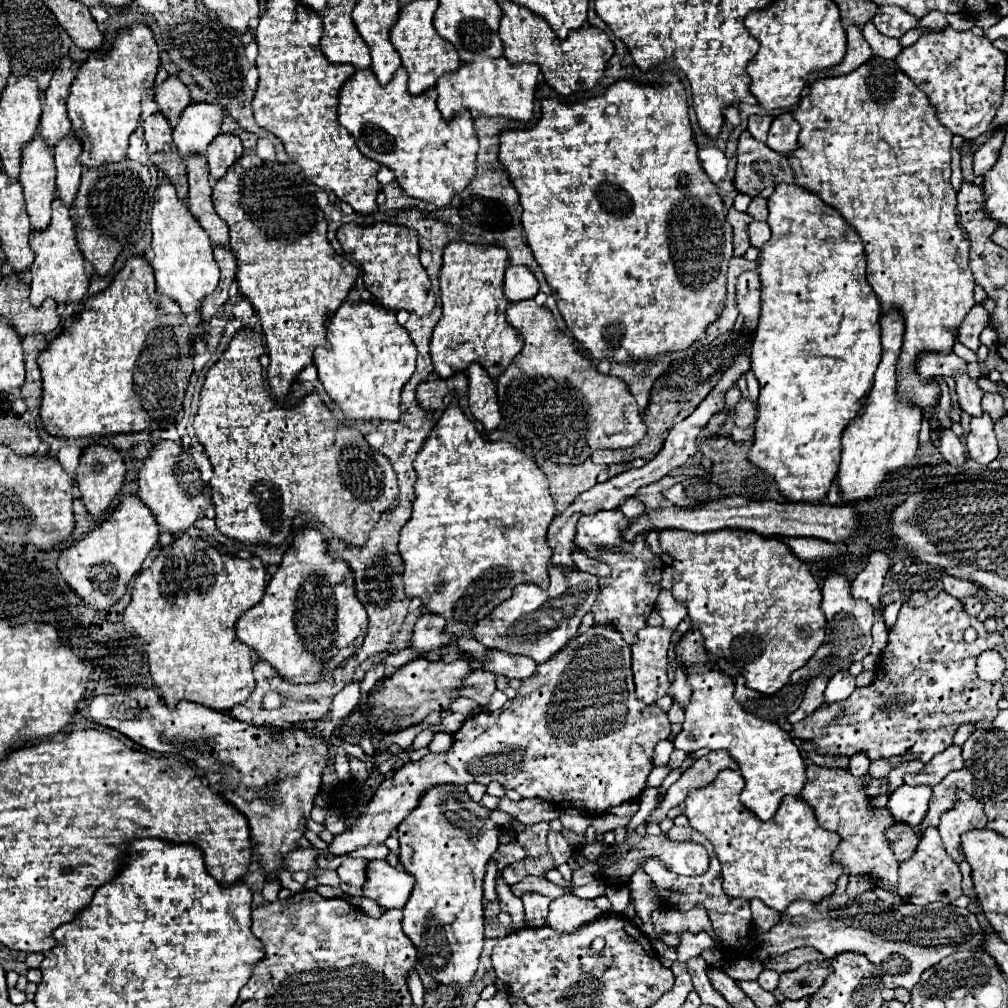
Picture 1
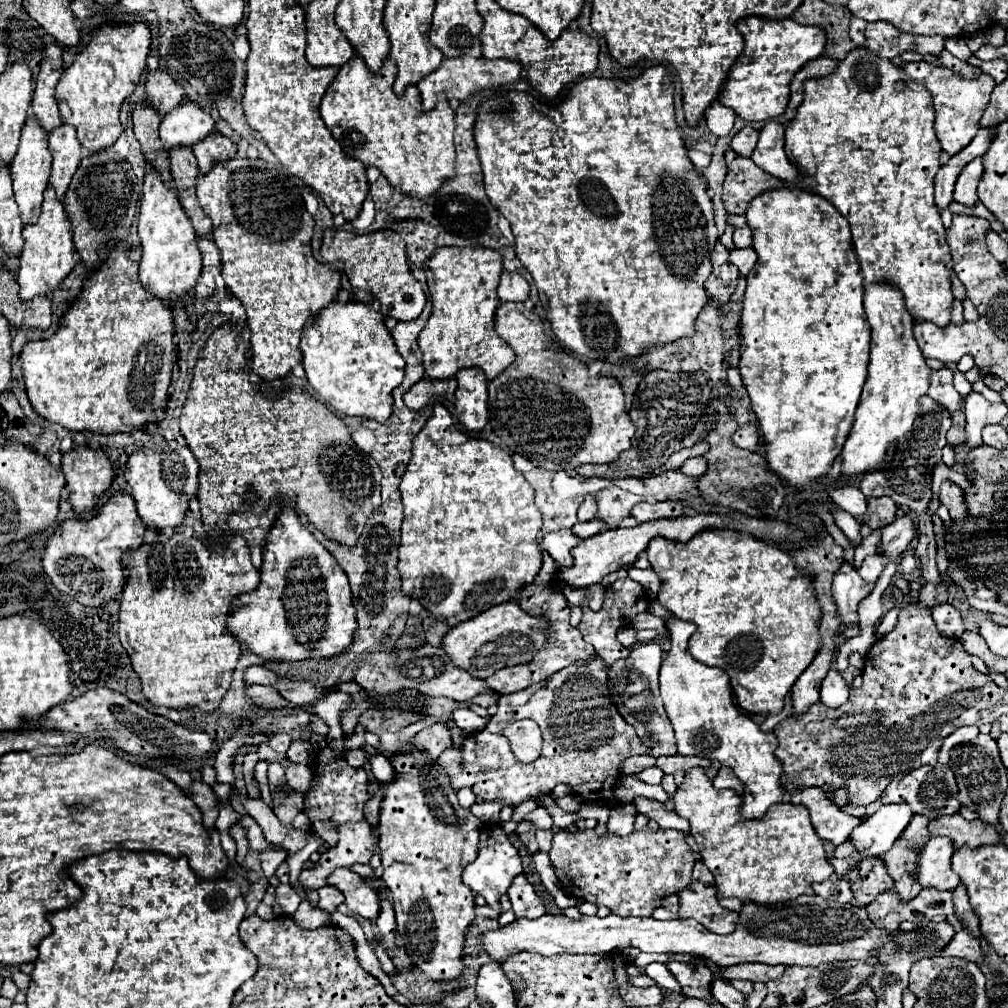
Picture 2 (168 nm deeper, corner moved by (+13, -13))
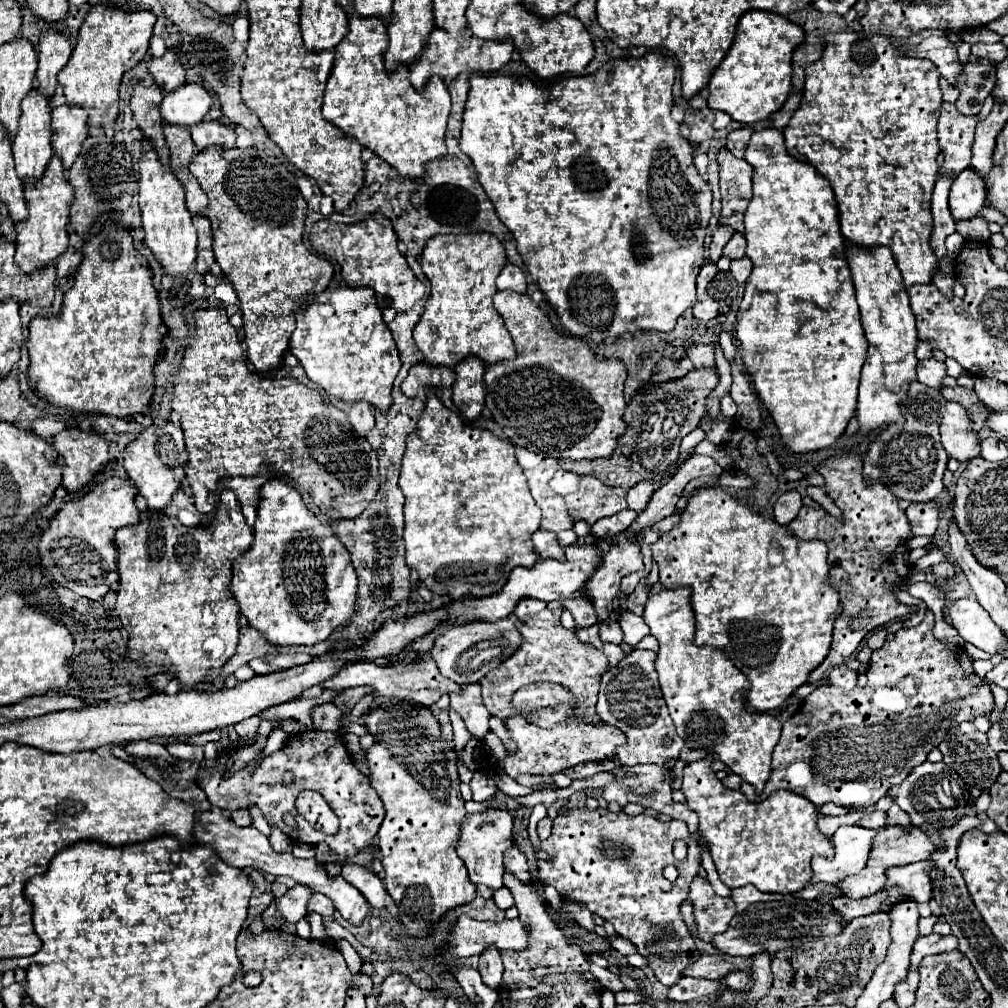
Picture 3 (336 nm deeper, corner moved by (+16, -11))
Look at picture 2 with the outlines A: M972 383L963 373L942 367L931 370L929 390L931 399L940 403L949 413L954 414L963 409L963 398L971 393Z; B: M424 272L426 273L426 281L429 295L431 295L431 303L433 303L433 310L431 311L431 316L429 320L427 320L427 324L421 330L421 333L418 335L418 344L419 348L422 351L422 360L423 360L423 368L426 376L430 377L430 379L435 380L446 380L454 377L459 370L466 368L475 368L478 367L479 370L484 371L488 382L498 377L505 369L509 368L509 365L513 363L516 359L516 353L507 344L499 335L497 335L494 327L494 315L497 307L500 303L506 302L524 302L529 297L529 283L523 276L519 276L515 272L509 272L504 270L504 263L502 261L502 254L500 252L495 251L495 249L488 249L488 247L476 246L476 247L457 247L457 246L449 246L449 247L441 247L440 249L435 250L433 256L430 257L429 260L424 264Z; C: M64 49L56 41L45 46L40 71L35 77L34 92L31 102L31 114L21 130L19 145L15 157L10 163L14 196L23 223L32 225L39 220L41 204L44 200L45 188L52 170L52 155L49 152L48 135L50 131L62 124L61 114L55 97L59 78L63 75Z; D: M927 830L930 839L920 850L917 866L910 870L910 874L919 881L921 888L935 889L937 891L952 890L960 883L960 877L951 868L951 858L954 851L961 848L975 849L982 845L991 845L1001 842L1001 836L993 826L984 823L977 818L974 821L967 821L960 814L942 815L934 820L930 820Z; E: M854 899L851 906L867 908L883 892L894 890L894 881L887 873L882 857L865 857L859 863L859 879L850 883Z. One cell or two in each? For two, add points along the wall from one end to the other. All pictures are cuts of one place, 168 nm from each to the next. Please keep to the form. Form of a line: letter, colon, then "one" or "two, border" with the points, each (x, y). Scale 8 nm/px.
A: two, border (954, 373), (953, 385), (962, 398)
B: two, border (504, 270), (499, 276), (496, 286), (496, 295), (500, 302)
C: two, border (31, 112), (39, 124), (48, 132)
D: two, border (930, 838), (945, 836), (952, 844), (954, 850)
E: one

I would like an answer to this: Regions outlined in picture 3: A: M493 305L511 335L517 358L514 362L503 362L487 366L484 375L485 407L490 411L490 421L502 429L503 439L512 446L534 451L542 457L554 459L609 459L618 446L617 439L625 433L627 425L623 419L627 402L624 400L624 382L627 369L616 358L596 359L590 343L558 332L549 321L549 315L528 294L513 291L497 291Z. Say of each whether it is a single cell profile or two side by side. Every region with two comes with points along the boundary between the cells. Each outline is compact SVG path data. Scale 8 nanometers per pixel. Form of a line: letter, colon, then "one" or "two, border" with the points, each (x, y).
A: one

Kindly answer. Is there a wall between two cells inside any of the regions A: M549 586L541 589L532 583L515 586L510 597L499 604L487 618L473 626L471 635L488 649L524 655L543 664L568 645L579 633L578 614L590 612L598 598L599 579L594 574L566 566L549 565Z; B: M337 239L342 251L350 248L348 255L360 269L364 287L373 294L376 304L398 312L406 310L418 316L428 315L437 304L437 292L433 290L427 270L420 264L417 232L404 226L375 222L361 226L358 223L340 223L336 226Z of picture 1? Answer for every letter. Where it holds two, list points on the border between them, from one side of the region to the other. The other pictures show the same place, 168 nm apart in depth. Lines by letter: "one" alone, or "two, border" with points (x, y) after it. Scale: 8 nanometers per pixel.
A: one
B: one

